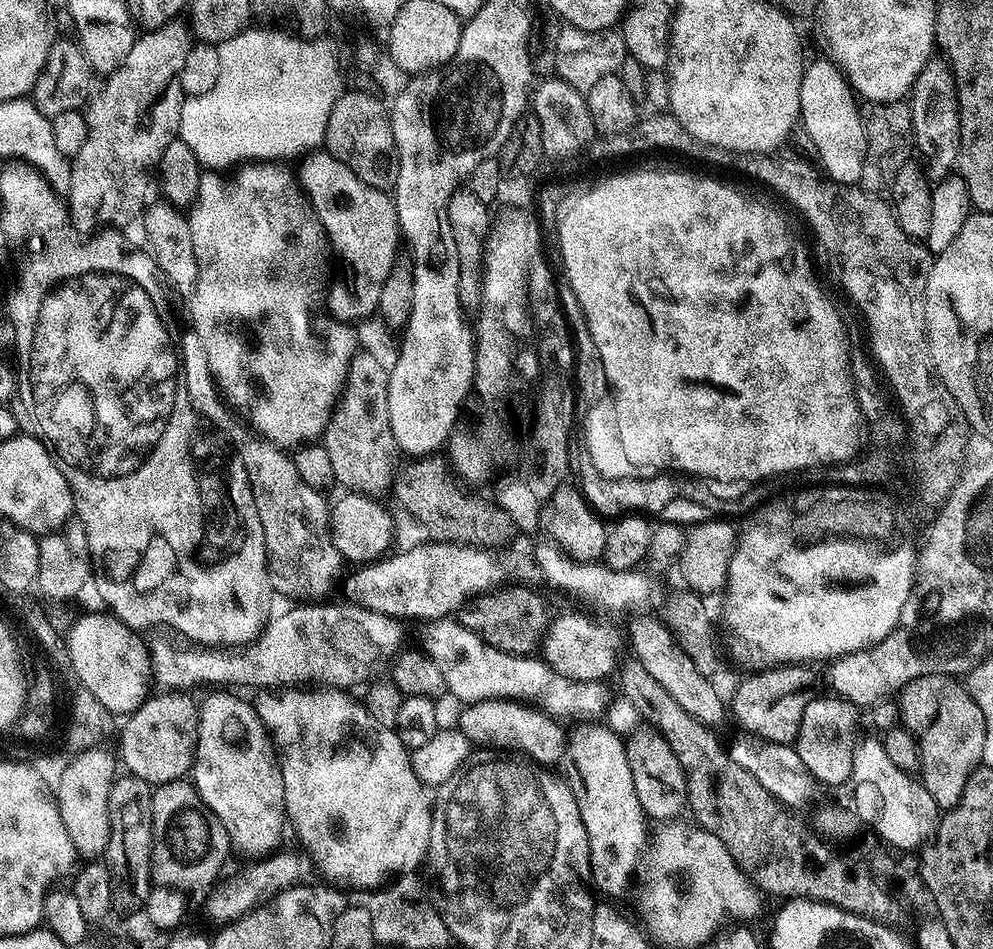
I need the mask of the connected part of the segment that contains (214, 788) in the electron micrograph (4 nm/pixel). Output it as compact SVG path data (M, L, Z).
M212 690L208 697L203 701L199 701L200 721L198 722L198 738L196 739L196 758L192 762L192 770L190 773L191 783L196 785L198 794L202 798L202 802L206 802L206 806L210 806L210 810L214 810L214 814L218 818L218 822L222 822L222 826L226 826L229 838L232 839L233 845L237 849L241 848L244 852L249 852L252 858L263 858L281 847L280 839L284 836L284 828L286 832L286 813L284 810L284 783L282 782L283 767L278 763L278 748L274 743L273 737L268 731L268 727L260 721L260 715L256 712L255 707L251 703L248 704L240 696L231 696L228 690Z

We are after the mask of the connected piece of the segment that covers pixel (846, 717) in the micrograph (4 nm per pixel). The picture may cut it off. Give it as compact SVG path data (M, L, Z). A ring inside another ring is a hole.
M827 694L828 696L817 695L806 706L806 710L802 710L802 718L798 726L798 734L796 735L795 749L798 758L802 758L802 763L806 765L806 770L810 770L810 774L815 778L817 785L824 786L829 784L830 787L836 788L839 784L848 784L852 778L854 770L854 750L858 743L858 735L856 736L856 727L859 726L860 720L862 724L862 716L858 713L857 705L852 704L849 700L844 700L841 696L835 694Z

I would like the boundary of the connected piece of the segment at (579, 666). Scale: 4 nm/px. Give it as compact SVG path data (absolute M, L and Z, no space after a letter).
M568 612L549 625L548 635L542 641L542 656L551 668L571 680L607 681L608 675L617 671L620 660L620 647L626 640L621 632L604 620L583 616L580 612Z

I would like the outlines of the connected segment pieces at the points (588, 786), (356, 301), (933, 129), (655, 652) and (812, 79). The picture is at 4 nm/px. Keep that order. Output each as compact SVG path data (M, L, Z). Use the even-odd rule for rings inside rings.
M596 728L586 733L584 740L588 744L570 748L573 762L584 764L584 768L573 770L570 787L576 795L582 826L586 826L586 838L590 842L591 883L599 895L600 892L604 895L601 897L612 898L608 896L620 896L627 890L632 871L648 844L650 824L638 802L638 794L634 794L634 774L630 774L625 741L608 728Z
M326 150L309 151L300 162L298 183L307 196L308 203L312 205L313 212L319 218L321 226L324 227L324 234L328 238L328 247L335 263L336 260L340 263L336 277L334 272L326 288L327 311L341 322L364 320L371 312L373 315L377 311L378 298L382 294L382 282L386 282L402 248L396 201L389 193L374 186L366 186L366 182L362 182L362 178L358 178L358 174L350 170L350 166L342 166L342 162L338 162L338 158L334 158Z
M933 58L912 83L912 138L915 151L920 152L927 179L939 182L957 167L960 155L960 111L956 101L956 83L952 68L943 58Z
M646 614L631 619L634 621L631 622L627 635L629 647L632 646L633 657L642 662L642 666L669 691L670 696L688 714L698 718L703 724L717 726L716 724L720 723L724 716L726 718L725 699L723 702L712 684L714 682L700 674L690 656L682 650L671 629L661 619L658 621L650 617L651 615Z
M831 59L828 60L816 60L813 62L805 63L804 73L802 74L802 90L800 91L800 119L799 123L806 130L806 134L810 134L810 138L814 141L814 146L818 146L818 158L820 159L820 168L822 169L823 175L827 177L829 181L832 181L839 185L859 185L860 179L862 178L862 162L866 158L866 134L864 133L864 123L860 117L862 108L858 101L857 93L854 91L851 84L848 82L847 76L840 71L839 64L833 62Z

